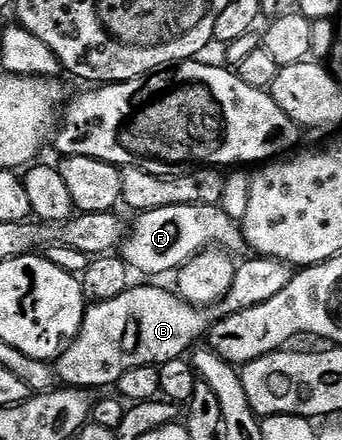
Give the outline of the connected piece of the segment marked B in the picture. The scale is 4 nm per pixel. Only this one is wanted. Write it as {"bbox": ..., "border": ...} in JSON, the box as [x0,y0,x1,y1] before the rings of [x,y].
{"bbox":[56,254,295,390],"border":[[[257,254],[249,258],[251,260],[235,267],[234,281],[226,296],[207,308],[195,307],[173,291],[139,286],[131,286],[127,292],[111,300],[91,303],[80,330],[62,349],[62,355],[56,361],[57,379],[71,388],[99,390],[109,384],[110,387],[117,385],[118,379],[133,368],[161,366],[169,360],[183,359],[187,355],[185,352],[189,353],[199,343],[197,340],[207,335],[213,321],[248,310],[248,306],[268,302],[268,298],[280,294],[294,276],[295,269],[289,264]]]}

